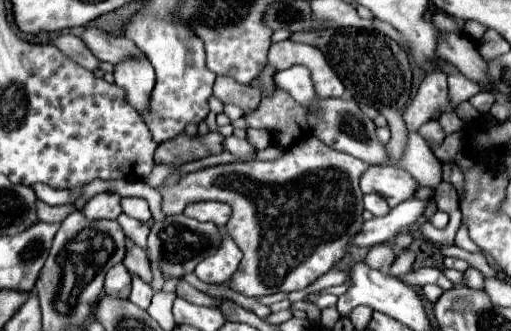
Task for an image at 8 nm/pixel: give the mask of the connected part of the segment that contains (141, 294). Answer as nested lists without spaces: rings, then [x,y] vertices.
[[[133,276],[133,288],[131,288],[131,296],[129,296],[129,300],[131,300],[133,304],[137,304],[139,308],[147,310],[149,304],[151,304],[151,298],[153,298],[153,290],[151,290],[151,286],[149,286],[147,282],[143,282],[141,278]]]

